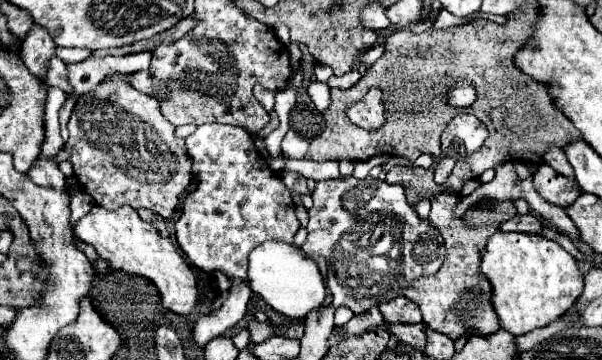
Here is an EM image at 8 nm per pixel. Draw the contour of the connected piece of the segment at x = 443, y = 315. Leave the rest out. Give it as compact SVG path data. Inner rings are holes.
M443 190L431 200L431 214L429 222L437 226L445 238L447 246L447 260L445 260L445 270L439 270L435 276L421 278L409 290L405 290L405 296L409 296L413 302L419 304L423 312L423 324L429 328L447 334L449 338L457 340L463 334L481 334L489 336L501 328L499 316L493 308L493 288L489 280L481 274L481 256L485 250L485 242L491 234L499 230L497 224L489 226L479 226L471 228L463 222L463 218L455 216L455 208L461 202L461 194L453 190Z

